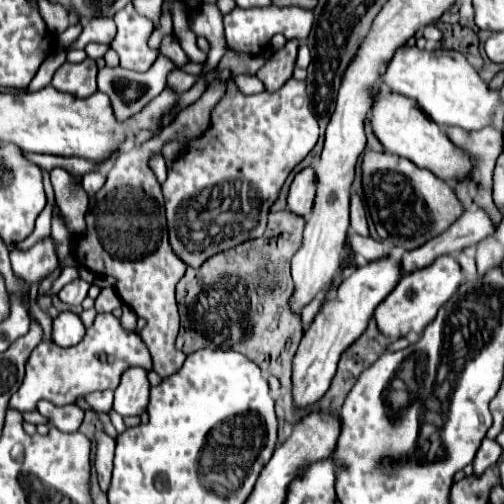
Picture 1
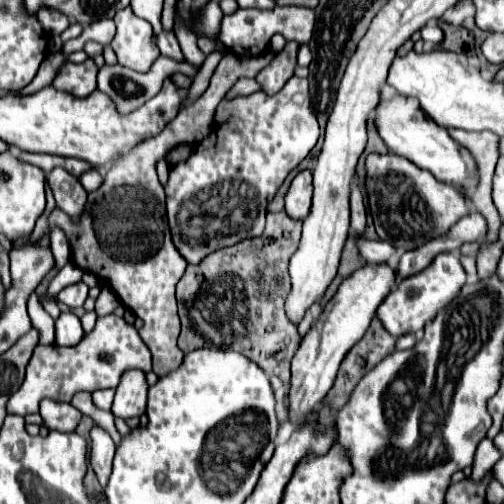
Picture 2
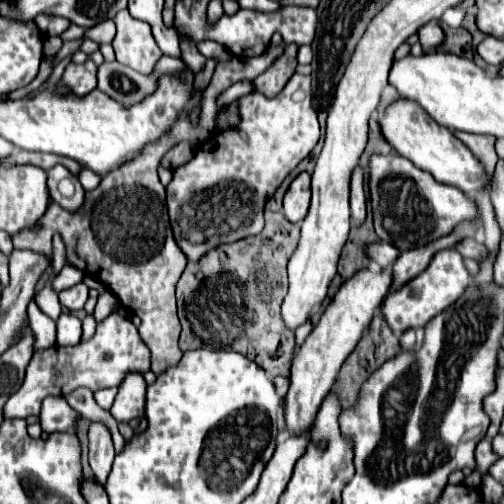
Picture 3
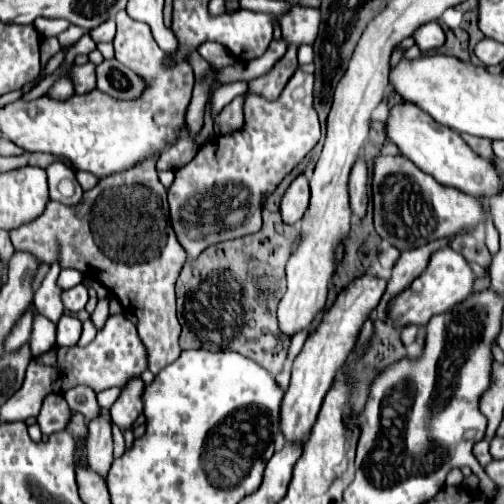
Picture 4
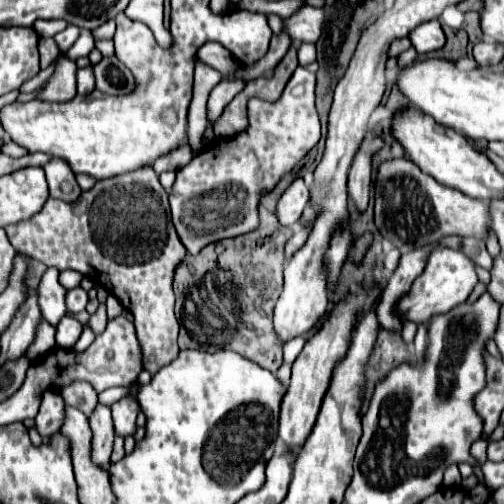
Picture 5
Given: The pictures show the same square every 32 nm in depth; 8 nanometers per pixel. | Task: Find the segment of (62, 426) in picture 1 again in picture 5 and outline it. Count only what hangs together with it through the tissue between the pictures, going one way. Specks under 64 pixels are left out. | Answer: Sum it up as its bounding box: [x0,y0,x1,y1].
[34,390,64,438]

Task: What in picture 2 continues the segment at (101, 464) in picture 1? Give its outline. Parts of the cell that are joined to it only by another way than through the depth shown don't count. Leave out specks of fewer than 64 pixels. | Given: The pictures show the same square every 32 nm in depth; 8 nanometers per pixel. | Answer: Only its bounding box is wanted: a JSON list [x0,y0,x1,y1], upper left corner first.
[90,426,116,488]

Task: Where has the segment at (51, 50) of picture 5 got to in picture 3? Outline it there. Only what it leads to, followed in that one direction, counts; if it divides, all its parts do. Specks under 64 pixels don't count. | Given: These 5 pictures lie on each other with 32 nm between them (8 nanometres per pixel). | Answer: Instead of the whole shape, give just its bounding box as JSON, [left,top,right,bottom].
[44,36,63,58]

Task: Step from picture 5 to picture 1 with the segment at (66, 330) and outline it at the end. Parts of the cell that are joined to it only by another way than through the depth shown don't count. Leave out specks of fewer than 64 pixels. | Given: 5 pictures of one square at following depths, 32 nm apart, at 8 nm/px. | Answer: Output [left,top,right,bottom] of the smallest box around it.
[52,310,86,348]

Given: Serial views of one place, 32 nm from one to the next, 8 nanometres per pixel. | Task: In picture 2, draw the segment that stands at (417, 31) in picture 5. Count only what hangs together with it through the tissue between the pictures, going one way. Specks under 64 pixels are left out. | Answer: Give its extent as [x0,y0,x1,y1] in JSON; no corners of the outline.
[420,22,442,46]

